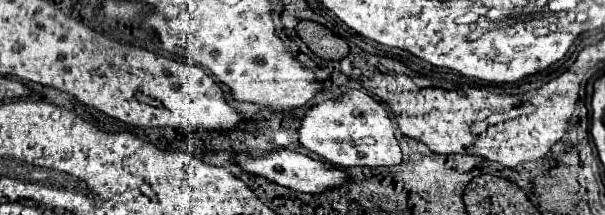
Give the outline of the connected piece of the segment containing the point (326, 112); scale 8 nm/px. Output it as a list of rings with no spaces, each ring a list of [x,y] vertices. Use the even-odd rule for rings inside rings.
[[[347,90],[339,100],[327,100],[307,110],[299,128],[299,138],[307,150],[323,156],[327,162],[339,168],[377,168],[401,164],[399,142],[395,138],[387,110],[361,90]]]

